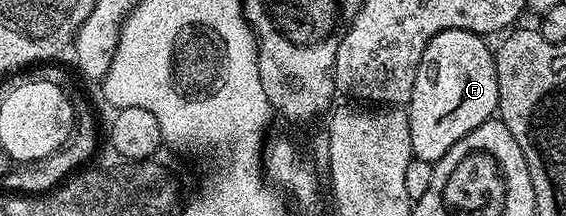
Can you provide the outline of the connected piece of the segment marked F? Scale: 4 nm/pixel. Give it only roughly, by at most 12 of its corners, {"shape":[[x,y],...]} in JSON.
{"shape":[[443,30],[406,103],[414,157],[496,117],[492,47]]}

